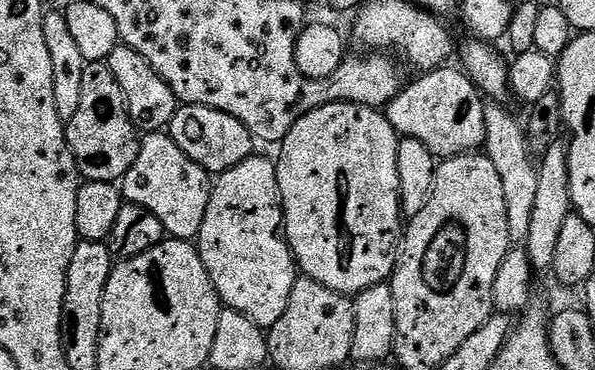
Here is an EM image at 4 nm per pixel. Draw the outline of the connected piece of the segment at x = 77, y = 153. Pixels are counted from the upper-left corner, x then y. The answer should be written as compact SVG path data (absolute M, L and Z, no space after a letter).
M92 61L81 75L81 103L77 103L77 115L66 122L67 142L73 159L79 168L80 178L87 181L122 182L133 167L141 134L127 114L125 95L113 79L113 71L101 61Z

